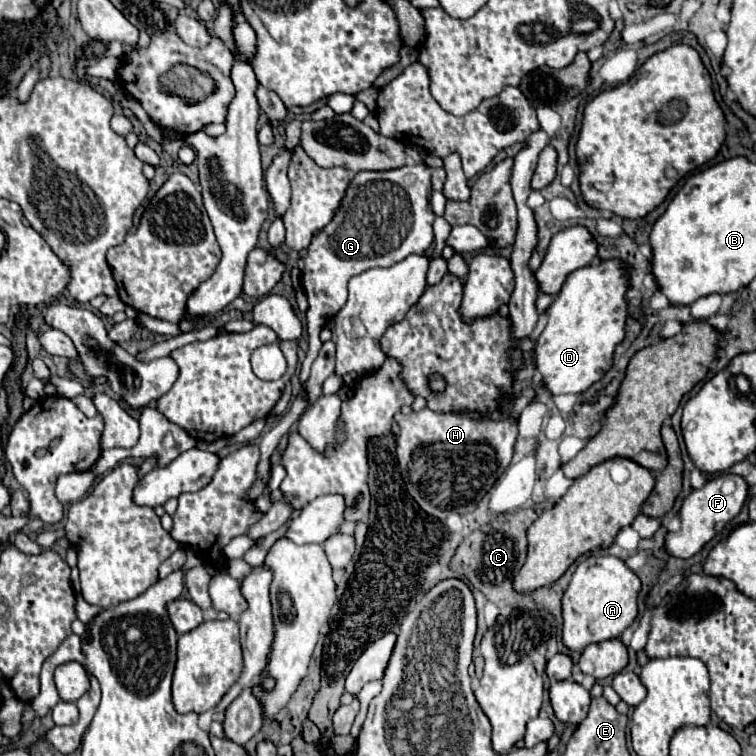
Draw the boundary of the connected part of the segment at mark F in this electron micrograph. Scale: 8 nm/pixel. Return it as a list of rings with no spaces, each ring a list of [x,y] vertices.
[[[732,473],[716,475],[702,489],[692,491],[682,501],[682,507],[680,507],[680,529],[676,533],[666,533],[664,537],[666,553],[678,559],[688,559],[696,555],[716,533],[724,529],[724,525],[728,525],[740,513],[746,497],[748,497],[746,481]]]

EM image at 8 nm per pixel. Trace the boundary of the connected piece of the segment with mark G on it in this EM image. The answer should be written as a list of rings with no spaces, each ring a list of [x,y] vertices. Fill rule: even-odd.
[[[424,163],[404,165],[392,171],[356,173],[332,221],[312,239],[310,247],[300,257],[298,269],[302,273],[302,289],[308,297],[306,329],[310,343],[300,369],[302,383],[308,379],[310,365],[322,347],[318,339],[322,327],[346,303],[348,281],[372,267],[390,267],[408,255],[426,255],[426,249],[434,241],[432,223],[436,217],[430,207],[430,173],[432,171]],[[404,193],[408,201],[404,201]]]

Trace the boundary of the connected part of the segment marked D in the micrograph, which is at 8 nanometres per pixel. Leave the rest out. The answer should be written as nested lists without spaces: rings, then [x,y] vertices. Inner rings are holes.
[[[618,259],[594,261],[566,277],[560,293],[546,309],[548,323],[534,347],[534,365],[552,395],[578,395],[600,381],[612,367],[614,347],[624,339],[626,289],[628,267]]]

